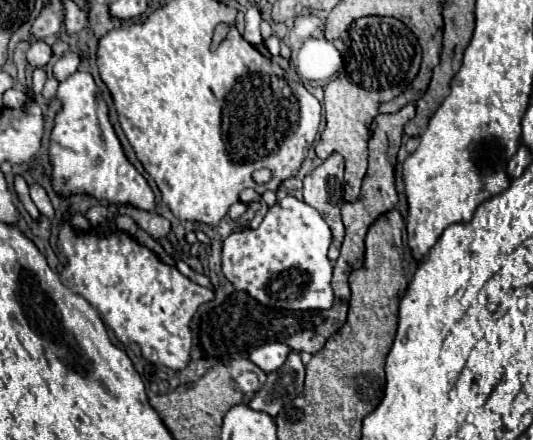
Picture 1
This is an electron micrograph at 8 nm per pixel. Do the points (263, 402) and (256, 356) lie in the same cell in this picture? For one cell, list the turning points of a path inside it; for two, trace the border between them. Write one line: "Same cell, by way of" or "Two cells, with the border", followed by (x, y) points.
Two cells, with the border (268, 375), (270, 372), (278, 370), (278, 368), (280, 368), (280, 366), (282, 366), (282, 364), (286, 362), (288, 356), (293, 351)

